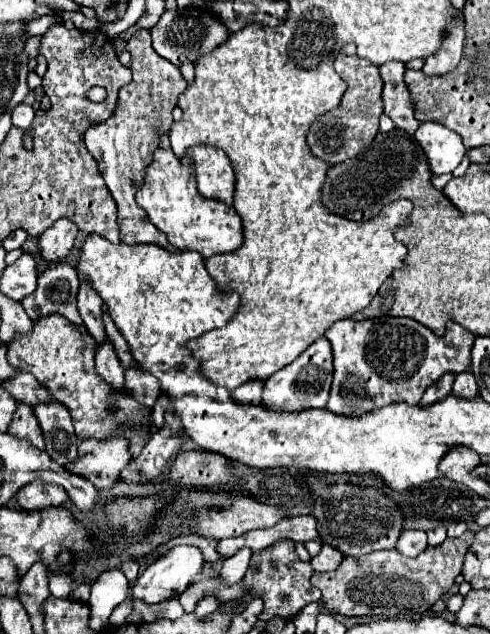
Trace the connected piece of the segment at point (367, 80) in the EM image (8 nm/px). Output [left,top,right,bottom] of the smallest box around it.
[308,47,382,165]

